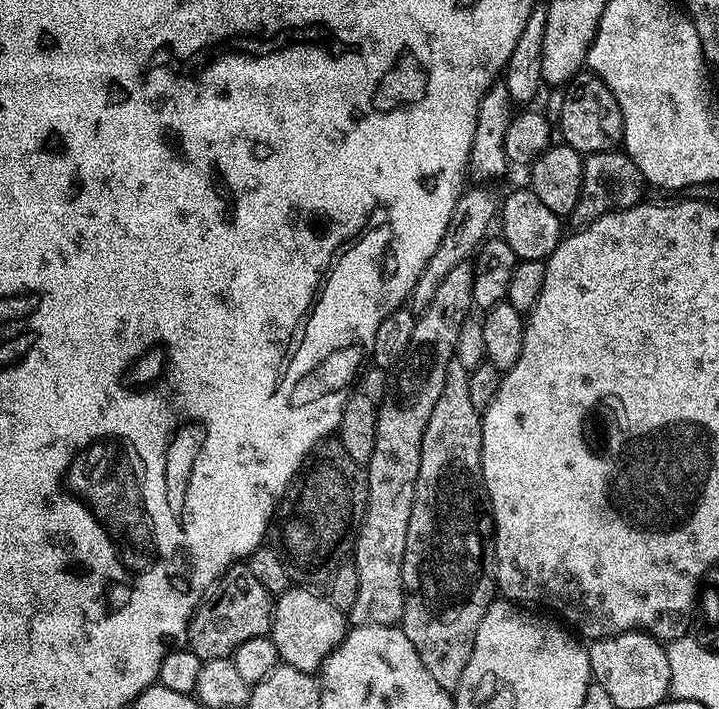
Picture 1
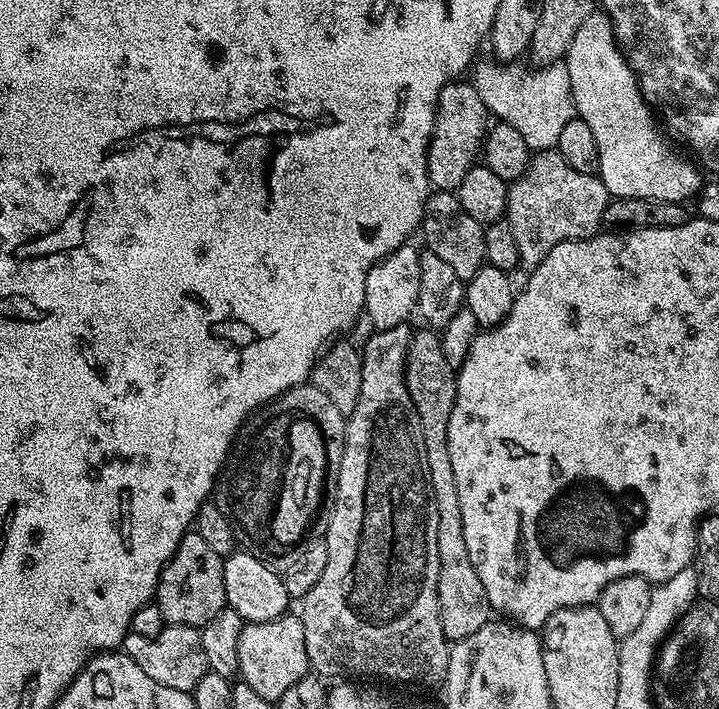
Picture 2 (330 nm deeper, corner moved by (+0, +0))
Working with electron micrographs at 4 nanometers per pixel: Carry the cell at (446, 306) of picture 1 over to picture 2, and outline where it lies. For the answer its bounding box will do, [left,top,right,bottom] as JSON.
[300,323,451,683]

